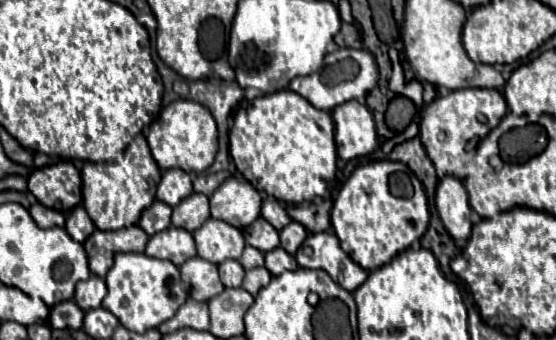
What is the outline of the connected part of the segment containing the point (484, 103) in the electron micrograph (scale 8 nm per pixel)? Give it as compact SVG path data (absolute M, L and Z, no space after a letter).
M469 87L469 89L457 89L451 91L445 97L437 97L433 103L429 103L423 111L423 119L419 125L419 137L421 143L433 161L437 175L457 175L459 179L465 177L465 143L479 135L485 137L497 123L503 119L507 113L507 103L505 97L501 95L499 89L479 89L479 87Z

